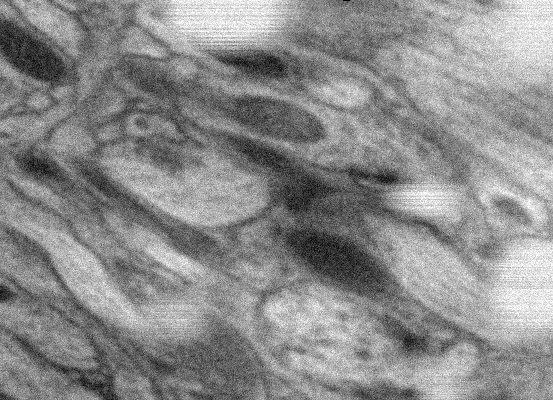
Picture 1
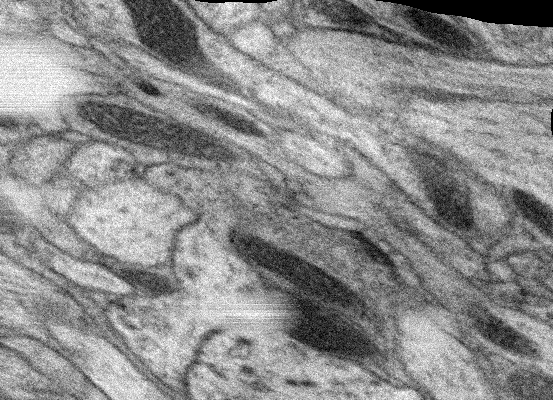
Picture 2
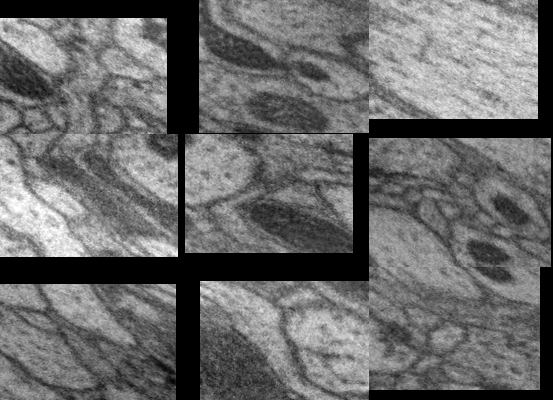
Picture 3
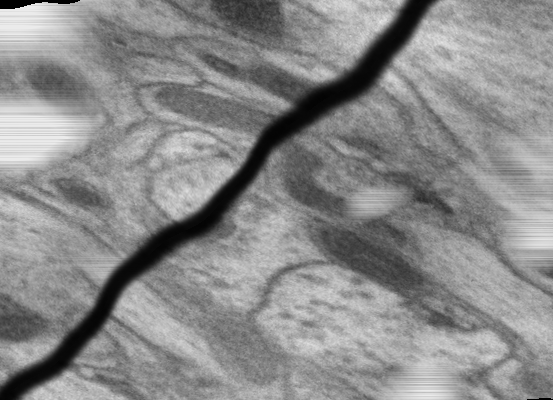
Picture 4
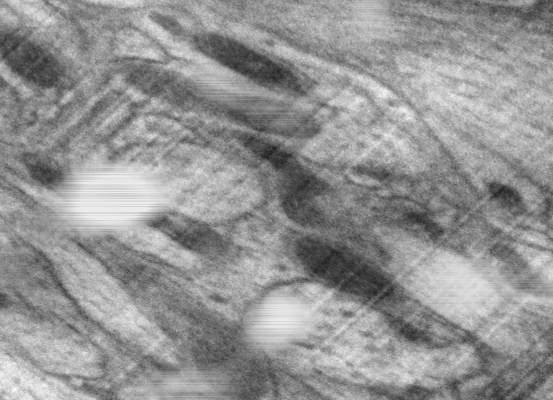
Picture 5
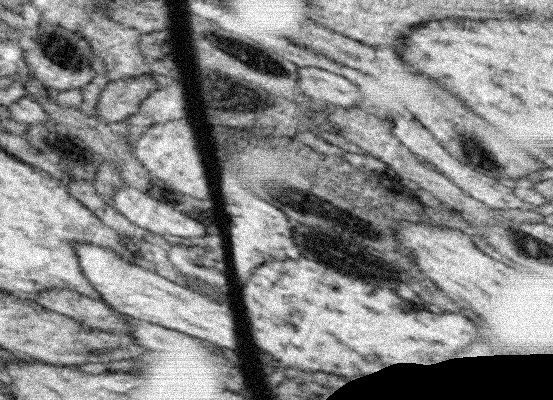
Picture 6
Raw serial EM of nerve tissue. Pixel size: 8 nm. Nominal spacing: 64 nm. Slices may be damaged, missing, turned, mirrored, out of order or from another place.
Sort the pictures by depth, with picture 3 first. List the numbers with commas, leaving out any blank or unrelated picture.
3, 1, 5, 4, 6, 2

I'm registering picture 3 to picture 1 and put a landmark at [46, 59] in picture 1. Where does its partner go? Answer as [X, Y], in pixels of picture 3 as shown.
[25, 76]

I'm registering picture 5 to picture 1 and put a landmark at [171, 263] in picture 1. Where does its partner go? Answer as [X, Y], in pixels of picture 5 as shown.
[174, 259]

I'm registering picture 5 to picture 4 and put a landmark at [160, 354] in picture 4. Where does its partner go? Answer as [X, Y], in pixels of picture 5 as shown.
[145, 364]

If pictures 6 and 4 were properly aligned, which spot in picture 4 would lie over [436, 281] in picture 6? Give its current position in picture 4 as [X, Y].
[469, 298]

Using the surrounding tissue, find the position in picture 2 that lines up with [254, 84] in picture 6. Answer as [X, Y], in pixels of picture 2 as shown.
[226, 138]

